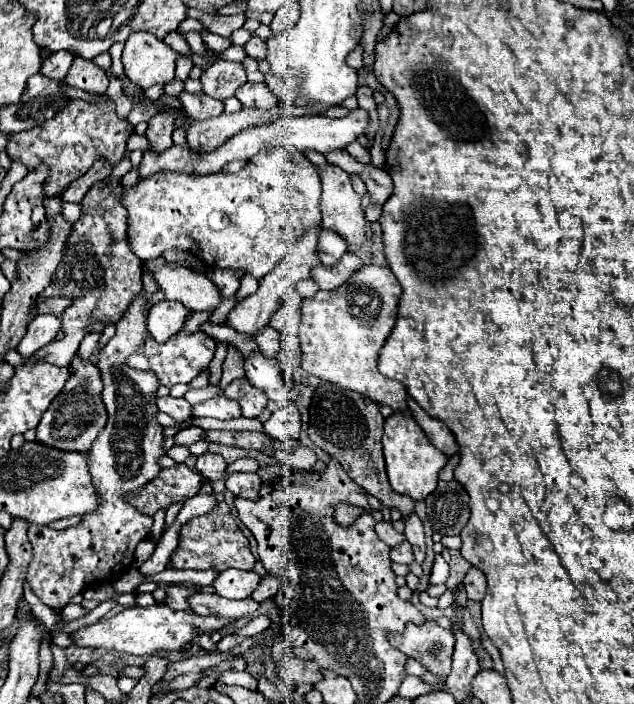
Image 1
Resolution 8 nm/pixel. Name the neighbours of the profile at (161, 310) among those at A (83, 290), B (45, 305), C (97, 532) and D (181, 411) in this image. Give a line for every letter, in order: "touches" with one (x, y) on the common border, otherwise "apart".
A: apart
B: apart
C: touches (146, 324)
D: apart

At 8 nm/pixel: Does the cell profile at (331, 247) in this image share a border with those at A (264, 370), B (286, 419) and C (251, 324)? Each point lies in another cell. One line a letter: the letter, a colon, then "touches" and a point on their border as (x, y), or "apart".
A: apart
B: apart
C: touches (316, 246)

